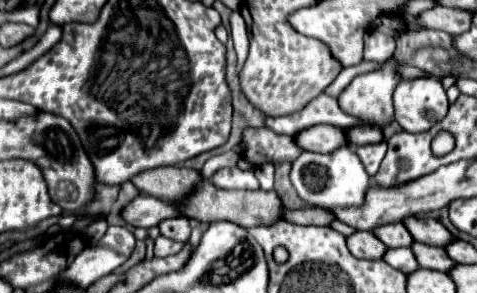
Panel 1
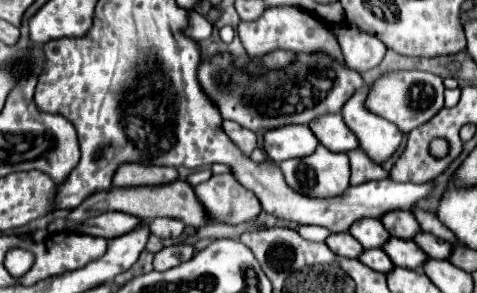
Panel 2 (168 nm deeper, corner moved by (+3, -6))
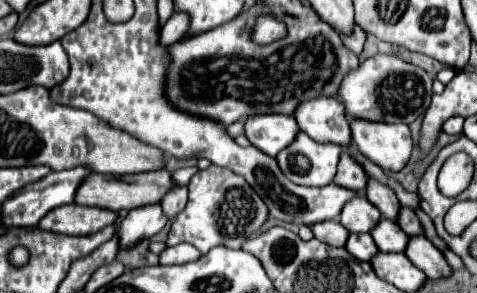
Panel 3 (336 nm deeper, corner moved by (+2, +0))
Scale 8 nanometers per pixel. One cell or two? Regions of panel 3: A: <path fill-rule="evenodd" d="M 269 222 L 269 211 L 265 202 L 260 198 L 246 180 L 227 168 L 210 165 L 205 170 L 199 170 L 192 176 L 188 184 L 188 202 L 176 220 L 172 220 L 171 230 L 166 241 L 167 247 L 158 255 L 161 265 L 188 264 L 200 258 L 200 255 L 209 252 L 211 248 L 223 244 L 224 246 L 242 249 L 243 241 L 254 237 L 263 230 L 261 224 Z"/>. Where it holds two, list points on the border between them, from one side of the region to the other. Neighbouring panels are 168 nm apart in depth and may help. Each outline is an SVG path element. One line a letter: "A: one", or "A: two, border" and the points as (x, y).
A: two, border (167, 247), (176, 243), (187, 242), (200, 254)

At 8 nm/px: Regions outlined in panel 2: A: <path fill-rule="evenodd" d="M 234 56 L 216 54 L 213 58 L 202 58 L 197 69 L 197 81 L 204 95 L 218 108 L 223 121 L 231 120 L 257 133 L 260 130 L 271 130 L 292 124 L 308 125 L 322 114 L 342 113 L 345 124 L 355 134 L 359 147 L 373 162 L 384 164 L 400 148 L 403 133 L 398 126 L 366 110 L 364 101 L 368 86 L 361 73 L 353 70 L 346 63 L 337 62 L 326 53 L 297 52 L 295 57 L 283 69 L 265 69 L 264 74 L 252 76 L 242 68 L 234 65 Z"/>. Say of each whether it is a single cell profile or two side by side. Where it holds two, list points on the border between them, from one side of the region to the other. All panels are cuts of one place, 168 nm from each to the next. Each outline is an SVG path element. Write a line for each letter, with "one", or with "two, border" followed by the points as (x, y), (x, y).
A: two, border (365, 86), (356, 91), (347, 100), (342, 106), (341, 112)

